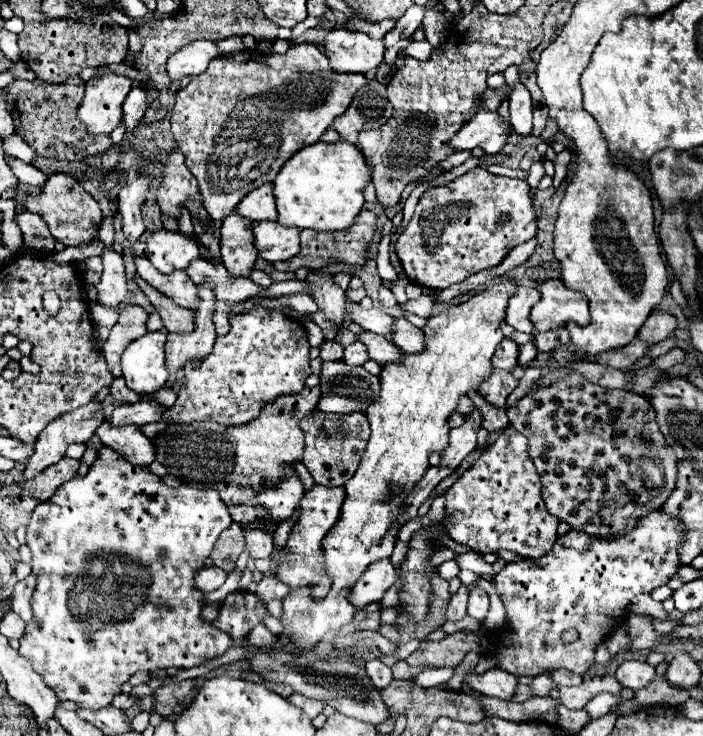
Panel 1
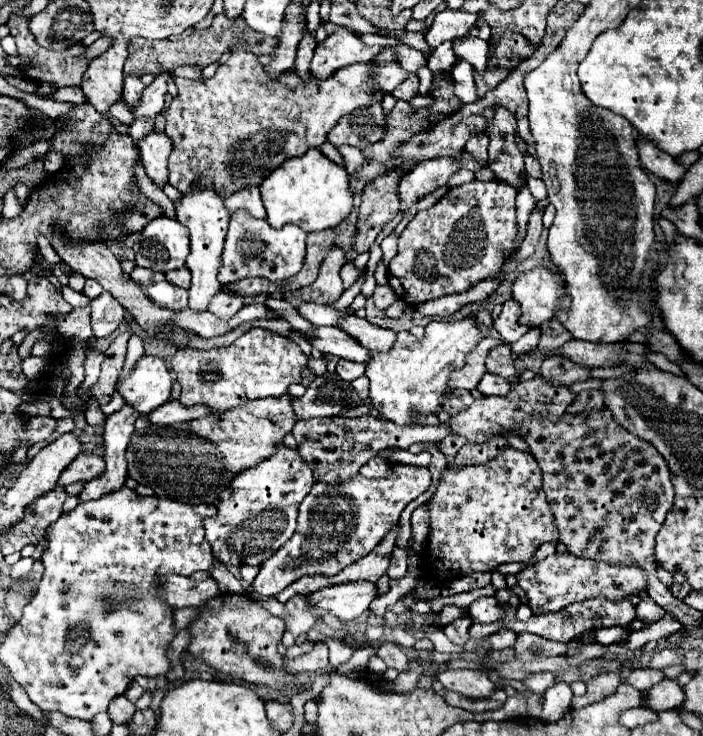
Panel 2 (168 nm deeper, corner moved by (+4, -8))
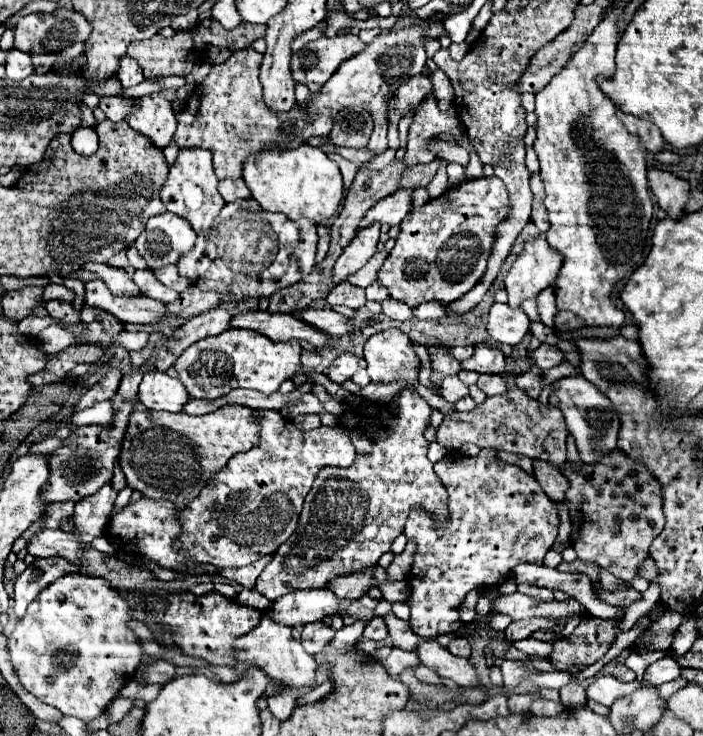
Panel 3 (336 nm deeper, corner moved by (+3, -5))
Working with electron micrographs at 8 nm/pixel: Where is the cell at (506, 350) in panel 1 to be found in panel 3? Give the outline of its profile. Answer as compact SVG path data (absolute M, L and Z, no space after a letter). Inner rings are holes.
M476 345L474 355L462 363L464 369L476 371L476 373L504 373L506 369L506 357L498 347L490 345Z

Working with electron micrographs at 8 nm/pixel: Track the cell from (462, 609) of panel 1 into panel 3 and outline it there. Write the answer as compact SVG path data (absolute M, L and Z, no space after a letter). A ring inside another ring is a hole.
M458 637L458 639L452 639L450 645L448 645L448 651L452 655L458 655L458 657L464 657L468 659L470 657L470 641L466 637Z

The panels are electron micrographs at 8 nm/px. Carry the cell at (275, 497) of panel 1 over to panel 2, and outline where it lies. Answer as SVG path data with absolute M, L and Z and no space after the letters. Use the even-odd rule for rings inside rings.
M281 444L273 458L235 476L229 488L219 494L217 516L205 520L205 538L213 554L227 566L259 566L265 562L293 536L297 508L313 484L311 470L305 466L299 452L289 450L285 444Z

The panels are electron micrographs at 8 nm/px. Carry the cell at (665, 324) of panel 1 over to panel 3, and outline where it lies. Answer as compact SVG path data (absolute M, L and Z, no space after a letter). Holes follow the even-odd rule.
M542 343L536 351L532 351L532 353L528 355L528 359L530 359L534 365L538 365L540 369L550 369L550 367L562 363L562 361L564 361L564 355L562 355L556 347L552 347L552 345L548 345L548 343Z

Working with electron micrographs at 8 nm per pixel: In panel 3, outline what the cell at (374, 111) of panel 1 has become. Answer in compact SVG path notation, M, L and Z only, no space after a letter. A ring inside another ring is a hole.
M344 109L334 117L334 127L332 127L328 139L334 145L362 149L362 147L366 147L370 135L372 135L372 129L374 129L374 123L372 123L372 117L368 111Z

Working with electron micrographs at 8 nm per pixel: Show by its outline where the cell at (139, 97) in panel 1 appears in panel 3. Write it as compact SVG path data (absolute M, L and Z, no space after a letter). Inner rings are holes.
M124 55L124 57L120 59L120 67L118 67L116 77L122 81L124 87L134 87L134 85L138 85L138 83L144 81L142 67L140 67L130 55Z

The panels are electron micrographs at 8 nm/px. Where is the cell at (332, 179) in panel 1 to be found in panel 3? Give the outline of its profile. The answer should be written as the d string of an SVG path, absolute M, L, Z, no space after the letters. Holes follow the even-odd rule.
M300 145L296 149L268 149L260 153L250 153L242 163L242 179L246 181L252 199L260 203L262 209L272 213L284 213L290 219L312 219L316 223L326 223L344 199L342 175L338 165L328 159L320 147Z

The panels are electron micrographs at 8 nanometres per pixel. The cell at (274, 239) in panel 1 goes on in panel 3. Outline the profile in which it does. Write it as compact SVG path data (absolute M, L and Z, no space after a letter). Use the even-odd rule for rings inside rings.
M238 199L234 203L226 203L220 211L220 217L216 217L210 235L198 235L194 247L186 251L178 261L178 273L186 279L190 279L192 285L200 287L202 291L216 291L220 297L230 297L230 303L242 303L250 299L268 299L276 291L292 287L300 283L314 267L316 257L316 243L318 243L318 231L316 223L310 219L298 219L292 221L288 217L282 217L280 213L268 213L264 211L254 199Z

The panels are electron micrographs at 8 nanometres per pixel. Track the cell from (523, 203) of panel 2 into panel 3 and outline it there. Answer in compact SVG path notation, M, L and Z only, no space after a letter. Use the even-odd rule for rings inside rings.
M426 303L426 305L414 307L414 317L420 321L436 321L436 319L442 319L446 315L446 311L448 311L448 307L444 307L444 305Z

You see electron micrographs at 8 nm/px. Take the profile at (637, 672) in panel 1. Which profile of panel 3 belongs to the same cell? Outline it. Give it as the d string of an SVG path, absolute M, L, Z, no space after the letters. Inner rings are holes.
M666 655L664 659L652 663L646 673L644 673L644 683L648 685L662 685L662 683L668 683L668 681L674 681L680 677L680 671L682 667L674 661L674 657Z

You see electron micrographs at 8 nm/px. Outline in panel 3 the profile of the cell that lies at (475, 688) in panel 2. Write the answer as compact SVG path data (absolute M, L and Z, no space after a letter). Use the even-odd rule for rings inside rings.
M420 641L416 645L416 653L420 663L434 669L440 677L456 681L460 687L476 687L478 675L468 659L452 655L446 647L436 641Z

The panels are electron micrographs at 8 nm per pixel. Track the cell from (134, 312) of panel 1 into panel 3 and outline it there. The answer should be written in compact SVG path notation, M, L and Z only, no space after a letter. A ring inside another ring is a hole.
M112 369L110 373L106 373L106 377L102 381L98 381L94 387L90 387L80 397L80 401L74 405L74 411L82 411L82 409L88 409L88 407L94 407L100 401L112 399L116 395L116 391L118 391L120 379L122 379L122 373L118 369Z

